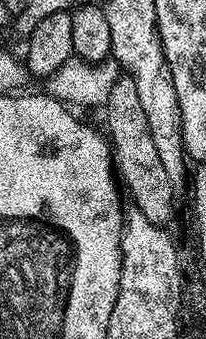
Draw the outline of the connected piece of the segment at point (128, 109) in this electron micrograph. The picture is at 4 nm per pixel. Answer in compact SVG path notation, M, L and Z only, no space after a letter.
M121 76L113 84L105 113L105 133L113 151L113 164L126 193L129 196L131 193L135 200L134 207L143 216L153 220L153 224L170 227L170 222L175 218L177 192L165 172L165 167L161 165L161 156L153 144L153 132L149 132L149 120L145 120L145 108L141 108L141 99L137 96L137 84L129 76Z

